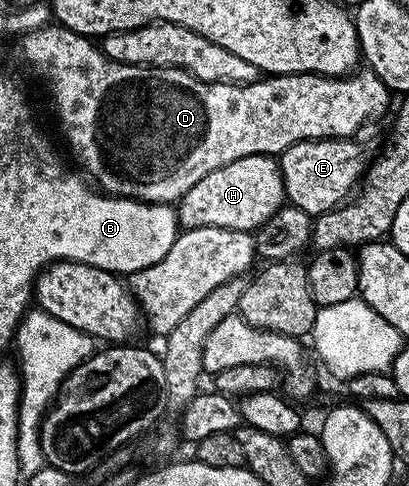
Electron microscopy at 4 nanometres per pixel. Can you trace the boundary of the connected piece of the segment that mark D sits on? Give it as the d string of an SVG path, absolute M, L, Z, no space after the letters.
M48 25L46 27L39 27L36 31L28 31L26 34L22 36L23 44L20 45L19 51L23 54L23 59L27 62L27 67L32 71L33 74L36 75L37 78L40 79L41 82L47 86L47 91L51 94L51 103L55 106L55 115L59 118L59 131L63 134L63 139L65 142L71 146L71 155L76 159L79 164L77 164L78 170L82 172L84 176L100 192L109 194L109 195L117 195L121 199L139 199L143 203L165 203L168 205L174 204L179 198L182 197L185 193L189 193L189 189L193 189L193 185L197 185L197 181L201 181L201 177L205 177L205 173L213 173L213 169L221 169L225 165L229 165L229 161L237 161L241 157L253 157L254 155L269 155L272 157L278 157L283 154L285 149L289 149L295 143L300 143L302 139L350 139L352 137L358 136L358 131L362 129L363 126L366 125L370 119L379 119L383 114L387 111L387 106L390 105L391 99L393 103L393 95L392 92L387 90L385 84L381 81L381 77L377 77L370 71L369 69L359 69L350 75L341 75L338 77L332 77L329 75L272 75L270 77L260 77L255 80L253 83L206 83L205 81L201 81L197 77L193 77L187 71L182 71L181 69L177 69L176 67L138 67L137 65L125 65L124 63L118 63L117 61L113 61L112 59L107 58L106 55L103 54L102 50L98 46L95 47L90 38L85 35L78 35L77 32L69 30L67 27L60 27L58 25Z

